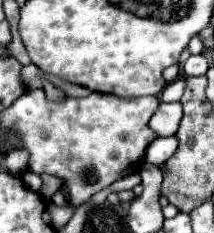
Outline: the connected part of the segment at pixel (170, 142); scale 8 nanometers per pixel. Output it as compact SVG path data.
M158 137L146 151L146 163L154 163L154 165L162 165L166 159L170 159L174 155L174 151L178 149L178 139L176 137Z

